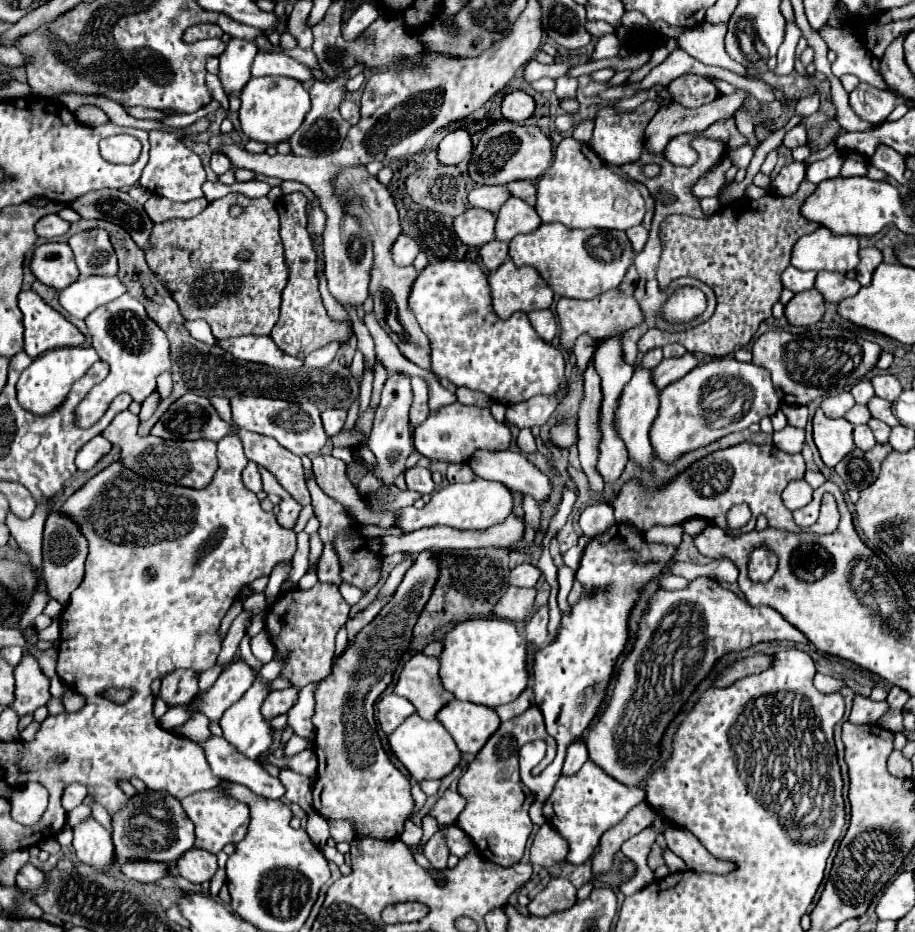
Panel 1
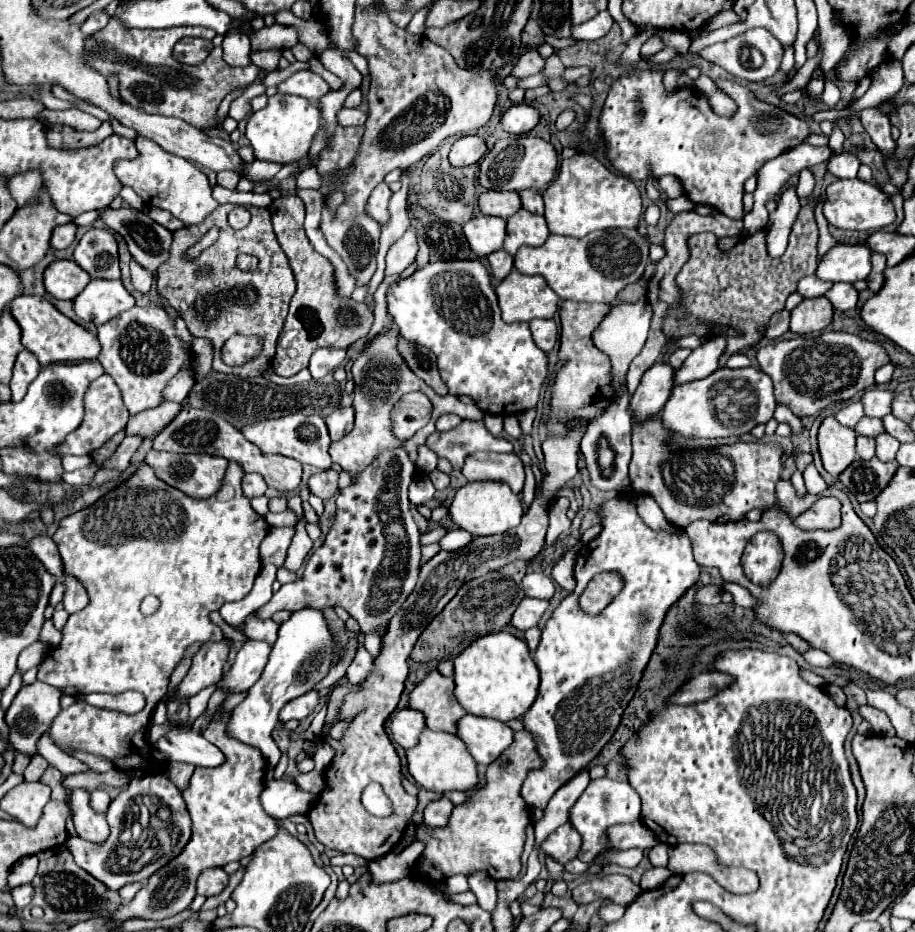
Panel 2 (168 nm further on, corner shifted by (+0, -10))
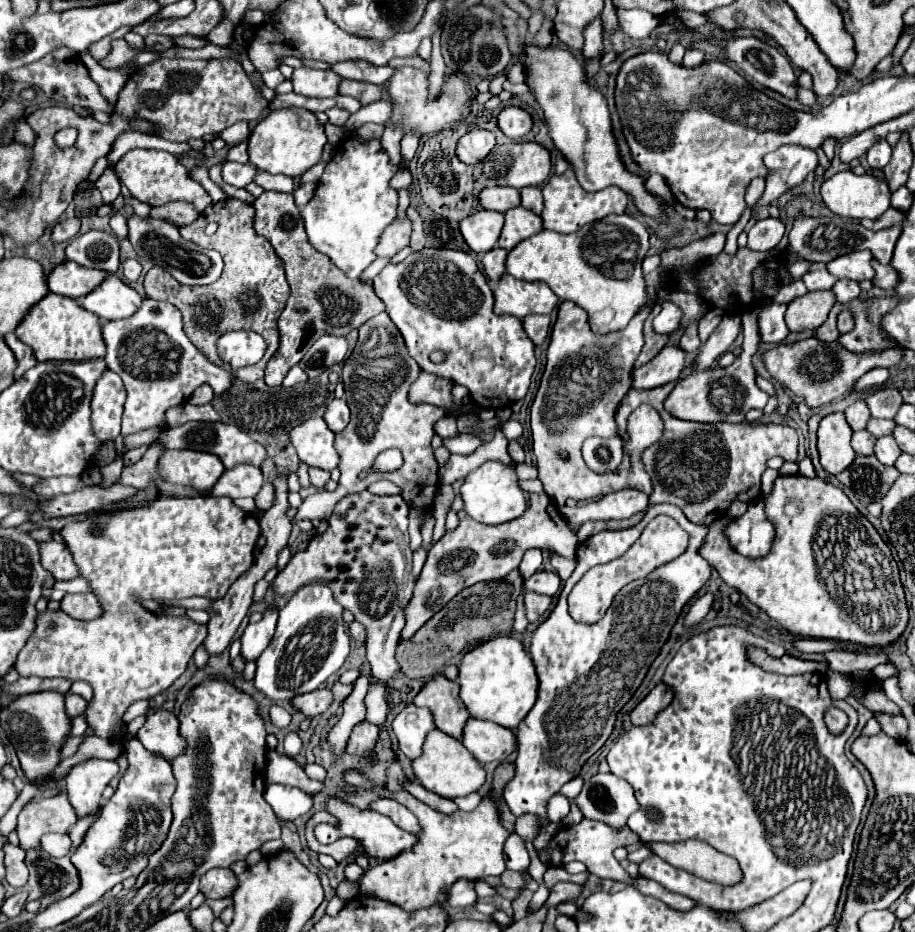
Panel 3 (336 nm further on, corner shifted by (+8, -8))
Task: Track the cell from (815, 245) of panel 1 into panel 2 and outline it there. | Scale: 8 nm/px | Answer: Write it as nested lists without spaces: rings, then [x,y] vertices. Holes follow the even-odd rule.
[[[836,243],[818,261],[814,275],[822,281],[854,283],[858,279],[866,279],[868,273],[870,273],[870,249],[866,245]]]

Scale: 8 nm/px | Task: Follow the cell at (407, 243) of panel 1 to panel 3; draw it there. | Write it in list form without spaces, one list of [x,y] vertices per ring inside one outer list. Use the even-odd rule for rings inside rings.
[[[408,217],[394,219],[382,233],[380,243],[376,247],[378,257],[394,257],[400,249],[404,249],[410,243],[412,233],[412,221]]]

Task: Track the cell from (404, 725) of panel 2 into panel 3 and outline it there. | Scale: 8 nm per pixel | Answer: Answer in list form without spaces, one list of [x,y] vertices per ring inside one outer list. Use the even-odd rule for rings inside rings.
[[[408,705],[392,721],[392,729],[398,739],[400,751],[408,759],[418,759],[422,755],[422,745],[426,741],[426,735],[436,729],[436,723],[430,709]]]

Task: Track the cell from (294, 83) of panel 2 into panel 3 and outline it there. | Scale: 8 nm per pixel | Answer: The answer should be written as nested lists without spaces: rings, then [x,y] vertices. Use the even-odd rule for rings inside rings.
[[[310,67],[296,69],[292,75],[294,93],[306,97],[336,97],[342,77],[334,71],[318,71]]]

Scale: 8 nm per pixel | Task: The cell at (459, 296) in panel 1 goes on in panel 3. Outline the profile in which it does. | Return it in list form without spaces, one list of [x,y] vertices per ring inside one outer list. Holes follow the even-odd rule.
[[[424,247],[422,251],[416,251],[410,257],[406,257],[402,263],[386,265],[374,277],[374,289],[378,297],[386,303],[386,313],[400,329],[408,345],[408,351],[424,371],[468,387],[472,401],[474,403],[478,401],[480,407],[486,409],[498,411],[514,401],[524,399],[536,365],[534,343],[526,337],[520,319],[512,315],[496,315],[492,311],[494,305],[492,291],[488,287],[486,277],[480,273],[474,257],[470,257],[470,253],[444,247],[440,249]],[[438,349],[448,355],[444,363],[432,363],[428,359],[428,355]]]

